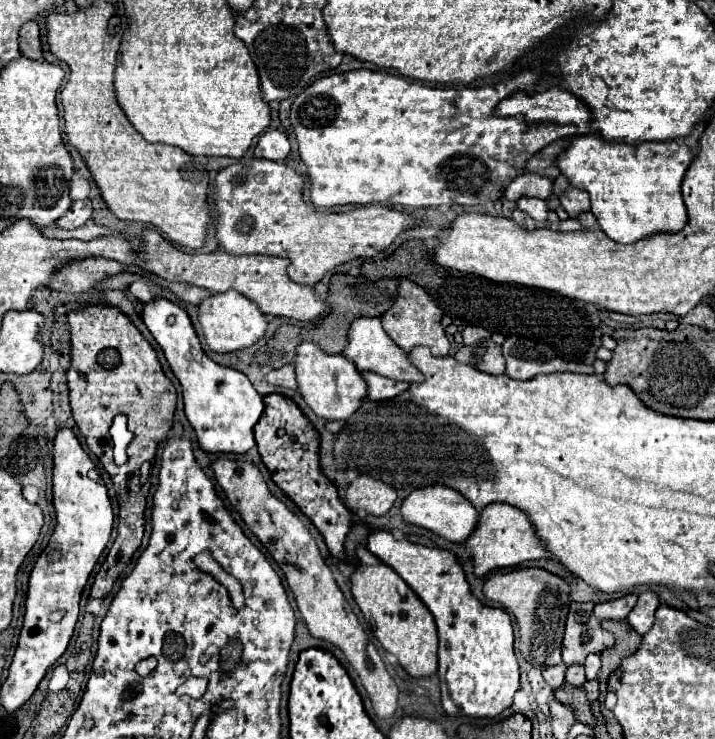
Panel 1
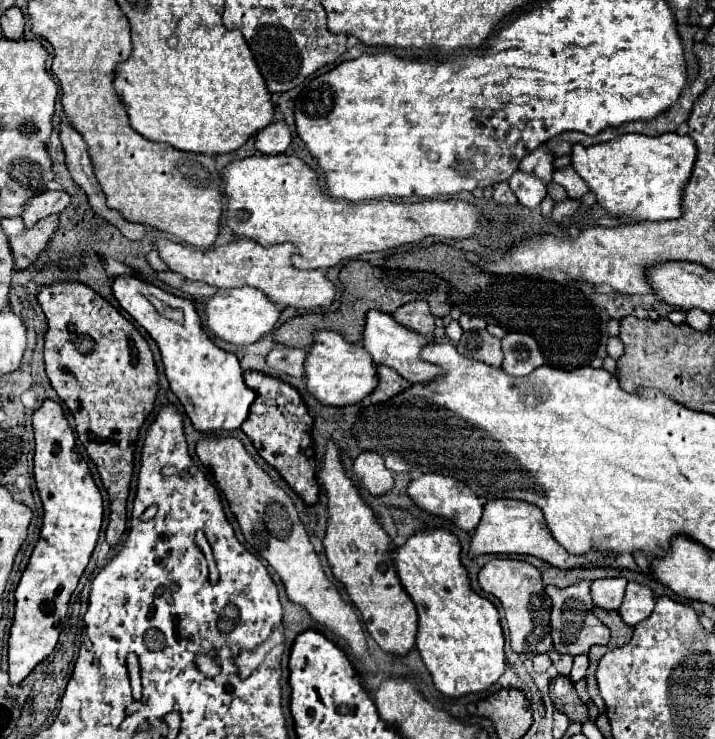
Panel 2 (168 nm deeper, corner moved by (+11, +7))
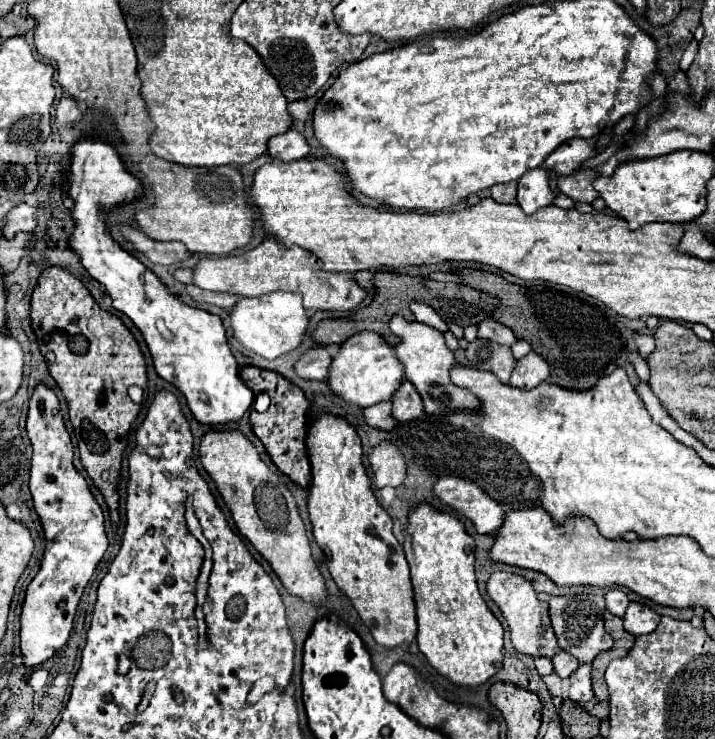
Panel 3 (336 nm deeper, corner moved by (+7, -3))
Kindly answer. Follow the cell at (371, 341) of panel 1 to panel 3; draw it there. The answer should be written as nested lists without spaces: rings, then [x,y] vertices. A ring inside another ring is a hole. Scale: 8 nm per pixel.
[[[402,316],[390,318],[390,332],[400,338],[394,350],[396,350],[396,358],[404,366],[404,378],[416,386],[428,414],[444,416],[452,410],[476,410],[478,408],[476,398],[468,390],[454,386],[450,380],[448,372],[456,364],[456,360],[454,360],[454,352],[448,350],[442,332],[432,330],[430,326],[424,326],[418,322],[406,322]]]

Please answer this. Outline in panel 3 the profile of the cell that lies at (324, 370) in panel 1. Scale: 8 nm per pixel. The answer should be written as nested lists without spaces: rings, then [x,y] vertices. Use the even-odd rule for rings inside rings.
[[[358,332],[350,336],[344,344],[340,344],[340,350],[332,358],[328,370],[330,390],[358,408],[368,408],[378,402],[390,400],[402,378],[402,364],[398,362],[394,348],[388,346],[376,332]]]

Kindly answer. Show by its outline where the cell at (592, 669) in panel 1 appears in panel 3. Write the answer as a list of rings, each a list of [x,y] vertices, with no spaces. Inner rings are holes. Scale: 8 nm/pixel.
[[[580,664],[578,670],[570,676],[568,696],[574,702],[586,702],[586,700],[590,700],[594,696],[592,686],[590,686],[590,664]]]

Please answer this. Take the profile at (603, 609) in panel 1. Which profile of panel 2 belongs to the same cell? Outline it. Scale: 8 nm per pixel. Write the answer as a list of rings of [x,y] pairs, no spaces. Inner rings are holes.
[[[604,578],[592,582],[592,598],[594,604],[606,610],[618,610],[622,604],[626,578]]]

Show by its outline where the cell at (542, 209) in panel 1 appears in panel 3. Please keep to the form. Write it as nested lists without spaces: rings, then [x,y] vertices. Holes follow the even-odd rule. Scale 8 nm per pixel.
[[[540,168],[530,170],[518,180],[518,204],[526,214],[534,214],[546,208],[554,200],[554,192],[548,186],[548,174]]]

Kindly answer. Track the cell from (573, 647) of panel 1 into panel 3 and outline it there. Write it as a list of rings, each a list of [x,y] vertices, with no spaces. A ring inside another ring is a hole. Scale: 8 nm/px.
[[[576,594],[576,596],[542,596],[544,602],[550,604],[552,628],[558,638],[558,646],[576,656],[582,664],[590,664],[600,652],[606,652],[614,646],[614,638],[604,630],[602,616],[606,612],[602,594]]]

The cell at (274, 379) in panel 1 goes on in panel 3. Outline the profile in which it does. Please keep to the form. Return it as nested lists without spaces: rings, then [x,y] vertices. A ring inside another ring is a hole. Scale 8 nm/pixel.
[[[322,346],[310,348],[298,358],[298,362],[294,364],[294,372],[304,380],[326,380],[330,360],[330,354]]]

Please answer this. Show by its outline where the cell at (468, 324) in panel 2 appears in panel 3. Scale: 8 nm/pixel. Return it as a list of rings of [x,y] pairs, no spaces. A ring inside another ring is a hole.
[[[488,318],[488,320],[484,320],[484,322],[478,324],[478,338],[494,340],[494,342],[498,342],[498,344],[506,344],[506,346],[510,346],[510,344],[516,342],[514,332],[512,332],[510,328],[506,328],[506,326],[498,324],[498,322],[492,320],[492,318]]]

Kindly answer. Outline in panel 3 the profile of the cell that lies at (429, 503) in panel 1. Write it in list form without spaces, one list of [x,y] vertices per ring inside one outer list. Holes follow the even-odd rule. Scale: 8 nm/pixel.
[[[440,478],[432,492],[454,512],[472,520],[478,534],[494,534],[504,518],[504,510],[476,484],[460,478]]]

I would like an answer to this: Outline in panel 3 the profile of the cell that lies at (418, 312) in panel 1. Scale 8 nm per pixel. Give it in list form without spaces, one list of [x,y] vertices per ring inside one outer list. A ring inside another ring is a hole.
[[[412,302],[410,304],[410,310],[412,310],[412,314],[416,316],[416,322],[422,322],[422,324],[428,324],[428,326],[432,326],[432,328],[436,328],[436,330],[440,330],[440,332],[446,332],[448,330],[448,326],[446,326],[446,322],[428,306],[428,304],[420,304],[420,302]]]

